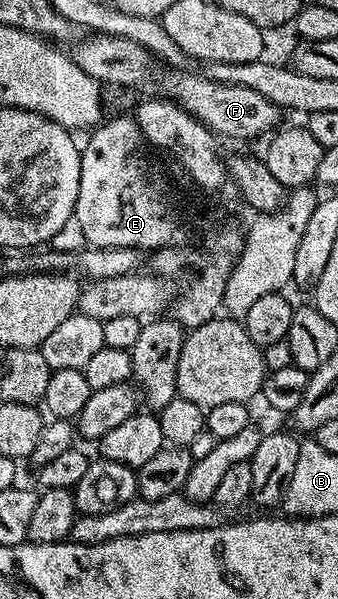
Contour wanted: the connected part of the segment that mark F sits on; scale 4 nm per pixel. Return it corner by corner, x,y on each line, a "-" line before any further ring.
100,33
84,37
75,50
70,50
69,56
77,63
77,67
81,67
81,71
85,71
85,75
100,83
108,81
123,89
144,89
147,92
144,94
173,101
220,138
236,137
239,141
247,141
262,133
270,134
280,124
281,110
269,103
265,95
249,91
249,87
217,83
199,71
191,73
187,69
173,69
155,60
149,51
145,51
145,47
137,47
133,39
117,39

